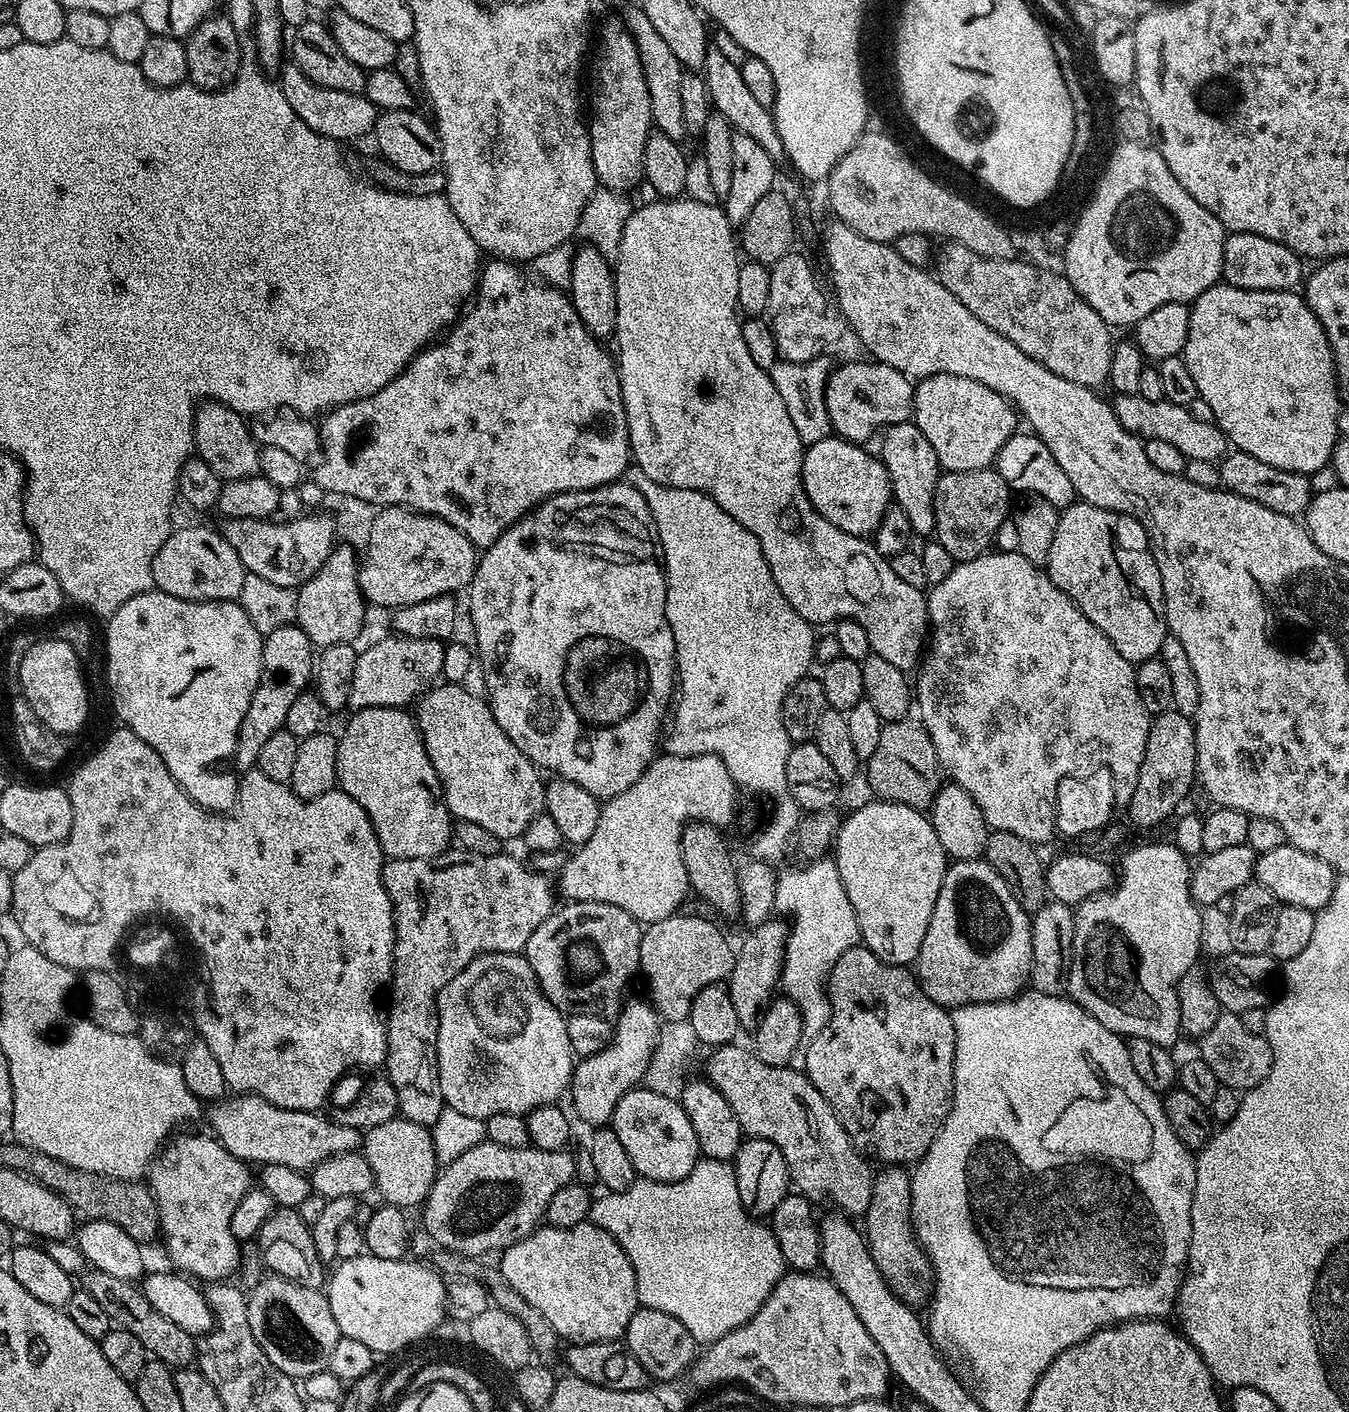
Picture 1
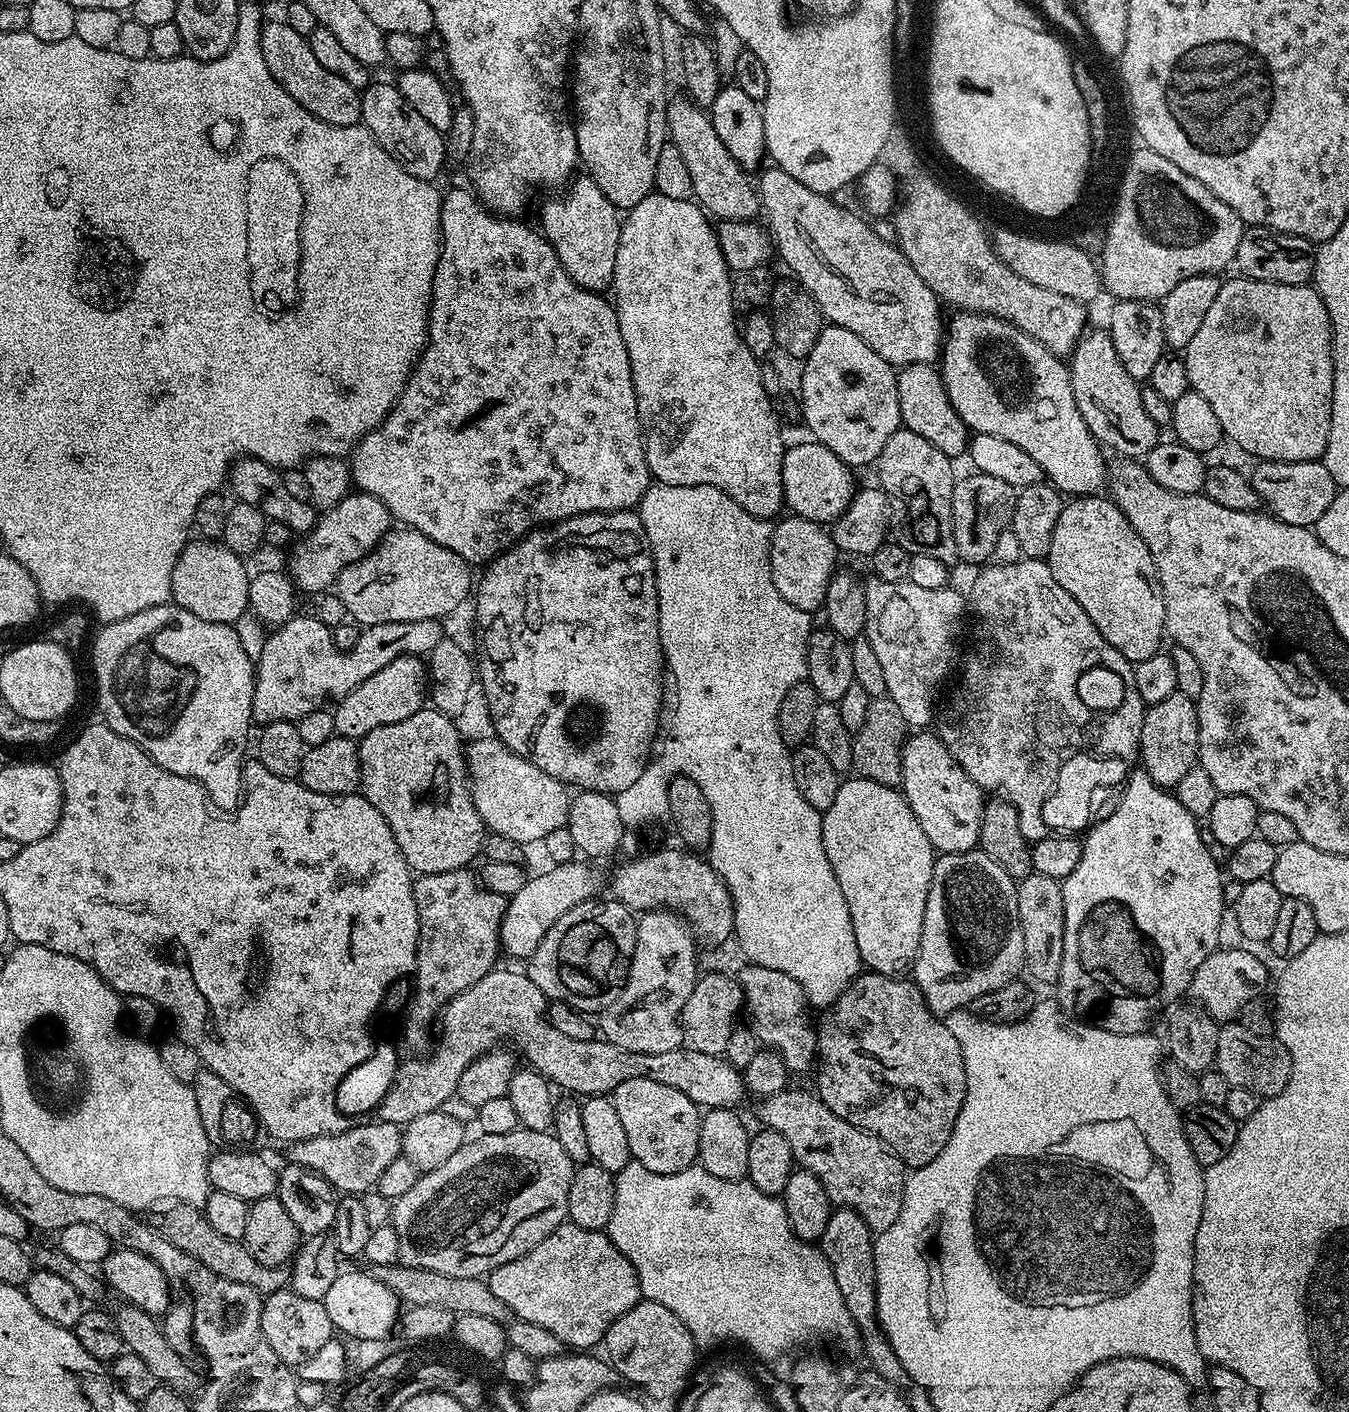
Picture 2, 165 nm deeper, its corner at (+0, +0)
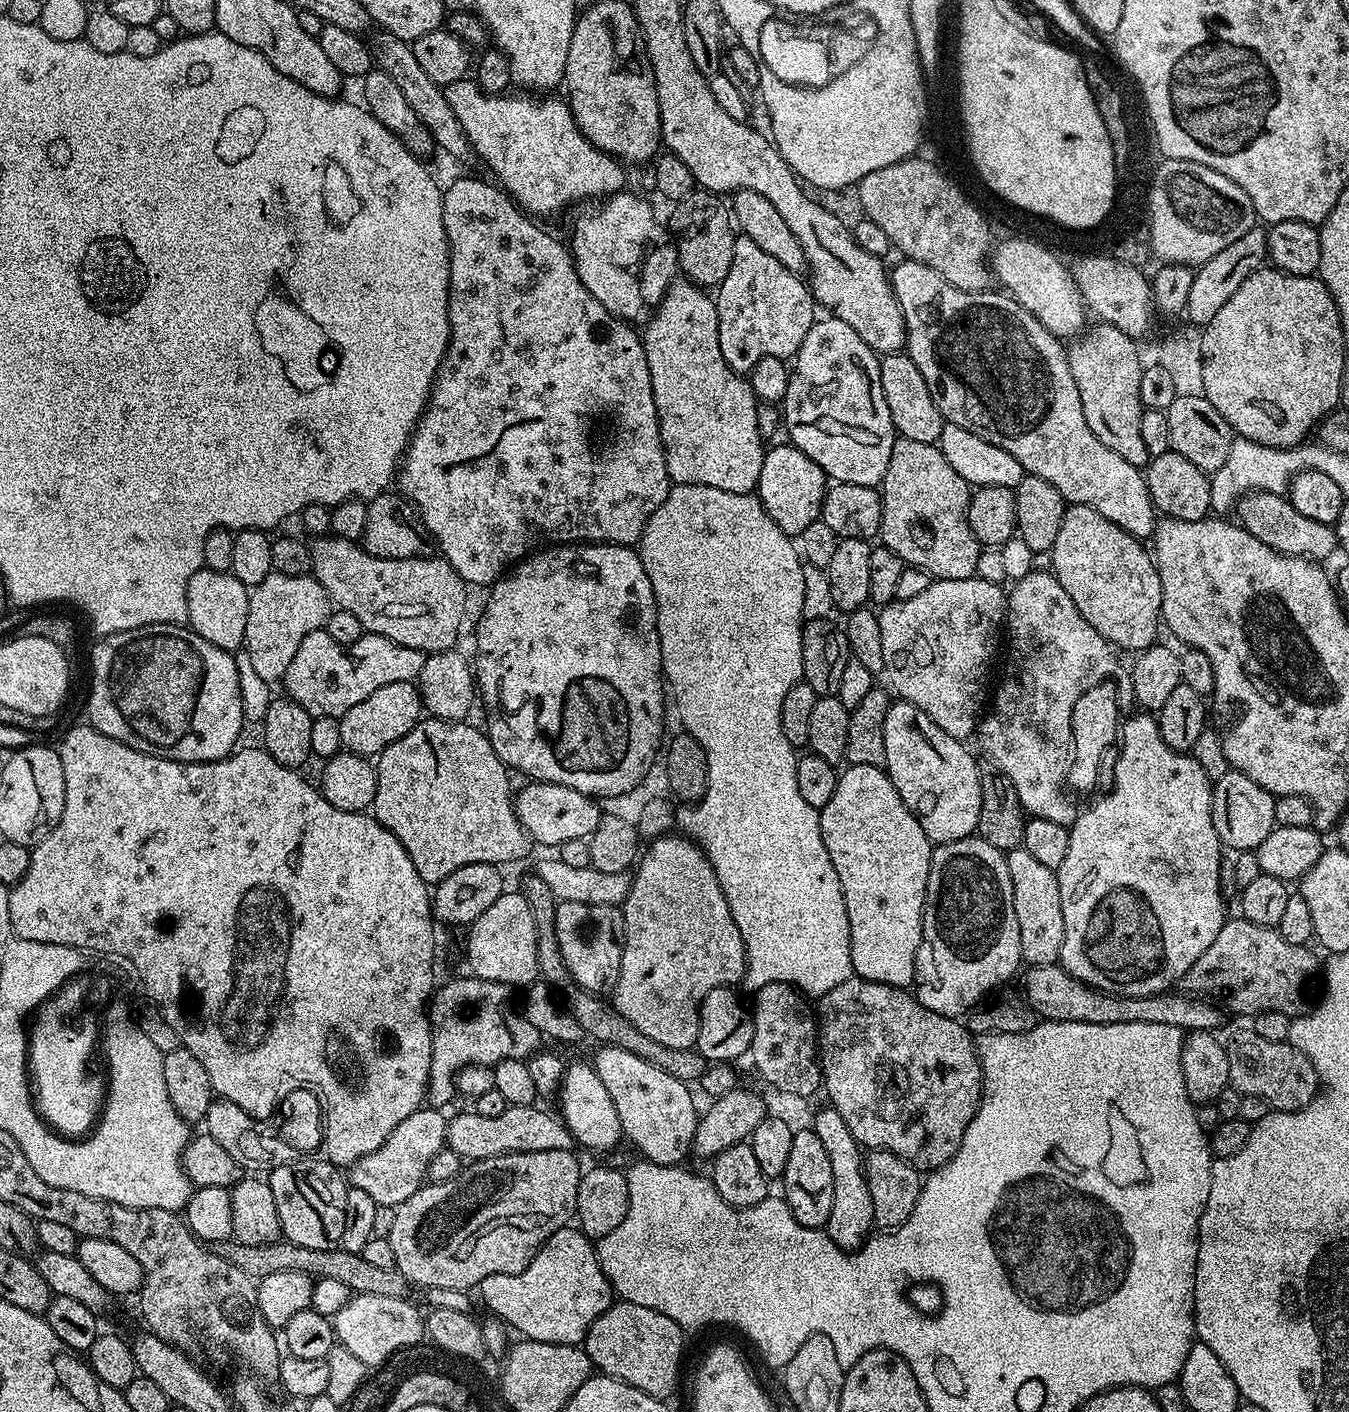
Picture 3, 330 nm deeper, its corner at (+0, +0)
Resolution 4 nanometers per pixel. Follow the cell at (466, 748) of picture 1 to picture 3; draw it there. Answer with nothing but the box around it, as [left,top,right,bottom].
[514,782,602,846]

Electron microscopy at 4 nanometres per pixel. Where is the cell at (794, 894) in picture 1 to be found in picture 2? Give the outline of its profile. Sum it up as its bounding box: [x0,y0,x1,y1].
[614,482,862,1010]

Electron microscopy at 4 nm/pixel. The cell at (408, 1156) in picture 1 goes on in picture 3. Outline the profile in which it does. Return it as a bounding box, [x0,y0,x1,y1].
[447,1104,573,1161]

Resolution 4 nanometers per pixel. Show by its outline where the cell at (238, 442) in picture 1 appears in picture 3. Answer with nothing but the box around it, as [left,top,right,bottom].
[308,534,466,654]

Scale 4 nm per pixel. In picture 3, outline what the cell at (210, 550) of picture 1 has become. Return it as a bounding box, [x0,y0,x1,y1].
[186,567,249,653]

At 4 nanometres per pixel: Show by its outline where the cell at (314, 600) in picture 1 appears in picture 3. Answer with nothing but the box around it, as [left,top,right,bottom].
[242,572,334,683]

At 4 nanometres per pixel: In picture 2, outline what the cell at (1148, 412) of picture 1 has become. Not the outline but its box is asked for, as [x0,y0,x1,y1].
[1070,331,1158,458]

